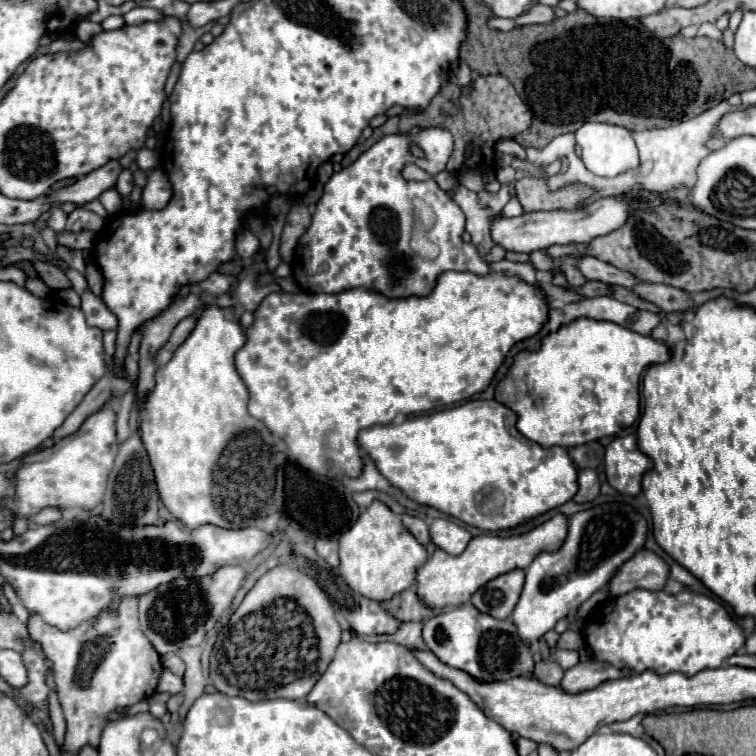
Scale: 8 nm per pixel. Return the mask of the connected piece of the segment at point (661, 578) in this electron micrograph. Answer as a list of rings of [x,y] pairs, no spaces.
[[[642,548],[616,570],[614,578],[608,582],[608,590],[614,596],[626,594],[628,590],[634,588],[660,590],[664,588],[666,578],[668,578],[668,564],[650,550]]]

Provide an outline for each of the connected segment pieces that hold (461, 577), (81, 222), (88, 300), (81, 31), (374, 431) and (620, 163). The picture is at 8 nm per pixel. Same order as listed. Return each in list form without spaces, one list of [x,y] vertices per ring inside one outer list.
[[[558,514],[552,520],[540,524],[538,528],[522,536],[508,536],[508,538],[494,534],[476,536],[460,556],[450,556],[444,550],[434,550],[434,554],[426,560],[426,564],[416,572],[416,594],[428,608],[436,612],[466,604],[470,602],[472,594],[492,578],[516,568],[530,566],[532,558],[536,558],[536,554],[544,550],[558,550],[560,542],[564,542],[566,528],[568,528],[568,518]]]
[[[76,208],[76,210],[70,212],[70,216],[68,216],[66,230],[68,230],[68,232],[82,232],[82,230],[100,232],[102,226],[104,226],[104,218],[100,218],[98,214],[90,212],[90,210]]]
[[[86,290],[82,294],[82,312],[90,326],[96,326],[100,330],[116,330],[118,328],[118,318],[90,290]]]
[[[82,20],[78,26],[76,26],[76,36],[80,40],[90,40],[94,34],[100,32],[100,24],[96,22],[88,22],[88,20]]]
[[[468,400],[456,408],[412,416],[390,426],[374,426],[360,434],[360,446],[376,460],[380,472],[406,496],[488,532],[526,524],[570,502],[578,492],[578,470],[568,450],[562,446],[544,448],[524,438],[516,430],[516,414],[496,400]]]
[[[586,122],[574,132],[574,136],[582,150],[584,166],[598,176],[618,176],[618,174],[624,174],[638,166],[638,148],[634,144],[634,138],[632,138],[630,130],[626,130],[622,126]]]

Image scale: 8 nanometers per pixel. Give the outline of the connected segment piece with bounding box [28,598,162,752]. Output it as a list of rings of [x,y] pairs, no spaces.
[[[122,598],[116,618],[100,614],[100,618],[94,618],[72,632],[56,630],[54,626],[40,622],[40,618],[30,618],[28,632],[30,638],[42,644],[44,654],[52,662],[56,694],[66,720],[64,746],[72,752],[78,752],[84,746],[98,748],[110,712],[146,700],[156,692],[162,664],[160,656],[152,650],[152,644],[140,630],[138,598]]]

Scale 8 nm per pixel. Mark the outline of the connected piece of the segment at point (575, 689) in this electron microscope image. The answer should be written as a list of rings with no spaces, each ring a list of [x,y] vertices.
[[[586,660],[586,662],[578,662],[574,668],[564,672],[564,678],[560,680],[560,688],[568,694],[580,694],[622,676],[628,676],[628,670],[616,670],[600,660]]]

